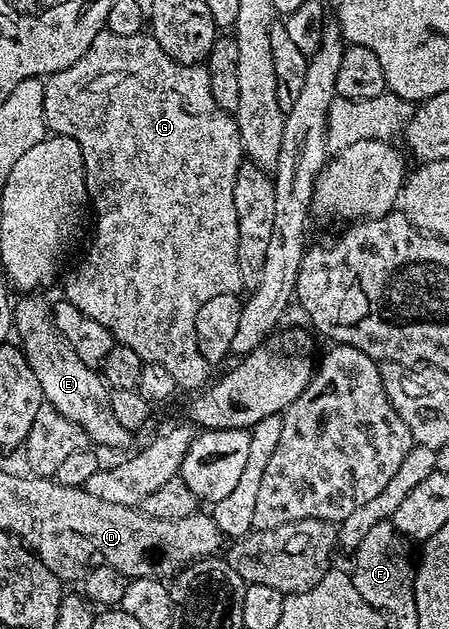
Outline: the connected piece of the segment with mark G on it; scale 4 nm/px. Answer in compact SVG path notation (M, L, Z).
M104 30L100 34L96 34L96 38L92 38L90 49L80 58L76 58L76 62L72 62L72 66L68 66L59 72L53 72L50 76L45 77L44 83L46 86L44 90L44 118L46 119L47 129L51 133L59 136L72 138L80 146L80 150L84 154L84 166L86 167L86 194L92 208L98 211L98 221L94 224L94 241L91 242L90 249L87 250L86 257L82 260L82 265L67 278L64 299L72 302L72 306L76 306L76 310L80 310L80 314L88 314L88 318L93 318L96 322L100 322L100 326L107 328L117 343L136 350L136 354L140 354L143 362L160 362L160 366L166 367L176 377L179 389L194 388L193 390L198 390L203 386L209 385L212 380L212 375L210 376L212 365L206 361L204 354L200 354L200 346L196 346L196 314L200 310L200 306L204 302L208 302L208 298L216 298L216 294L224 294L225 292L238 294L243 291L242 279L240 278L240 262L236 258L236 254L238 253L238 223L236 222L234 187L236 186L238 168L244 162L244 153L242 151L242 143L240 142L240 134L238 133L237 119L220 106L216 106L216 98L212 98L212 82L208 82L208 70L206 69L205 63L181 64L172 58L168 58L168 54L164 54L164 50L160 50L160 42L156 42L153 35L150 34L125 36L124 34L112 34Z

